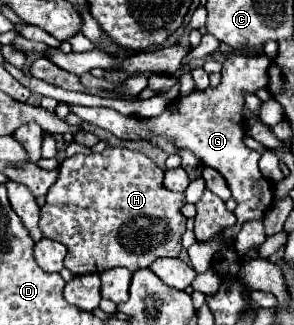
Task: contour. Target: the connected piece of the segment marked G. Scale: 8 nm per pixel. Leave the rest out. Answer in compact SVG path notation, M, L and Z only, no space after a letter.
M232 53L222 63L222 83L216 89L204 89L204 91L192 91L188 97L178 99L178 111L170 113L164 111L156 119L136 119L120 115L114 109L106 107L80 107L68 103L70 111L78 115L82 121L100 125L102 129L108 129L118 139L150 139L166 153L176 153L178 149L192 151L204 165L216 169L226 179L232 197L238 201L238 207L234 211L238 223L226 231L226 235L236 235L242 229L242 223L248 219L262 219L264 211L270 207L274 199L272 183L266 181L258 169L260 153L254 149L248 149L242 141L244 137L244 117L242 117L242 105L244 105L244 91L252 93L260 87L266 87L266 75L268 75L270 59L262 55L246 55L246 53Z

